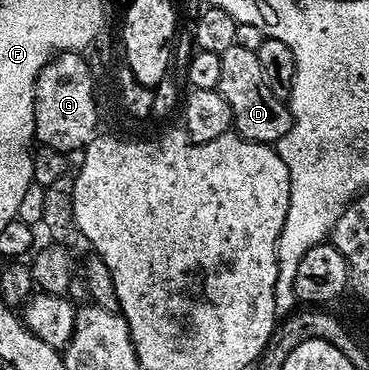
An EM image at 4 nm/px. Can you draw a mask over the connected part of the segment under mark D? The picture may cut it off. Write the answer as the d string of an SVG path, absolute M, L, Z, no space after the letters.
M234 45L221 52L220 57L217 90L225 98L227 105L231 105L232 130L241 138L250 139L252 143L277 144L285 136L287 129L291 129L293 118L288 102L271 93L271 85L267 85L267 81L263 79L257 52Z

